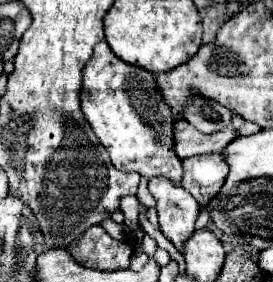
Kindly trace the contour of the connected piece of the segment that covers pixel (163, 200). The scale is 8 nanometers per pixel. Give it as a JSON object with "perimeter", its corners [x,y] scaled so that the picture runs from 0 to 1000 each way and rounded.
{"perimeter":[[[571,624],[542,645],[549,688],[571,702],[571,745],[586,773],[593,830],[667,887],[674,851],[711,823],[718,773],[733,759],[733,723],[630,638]]]}

